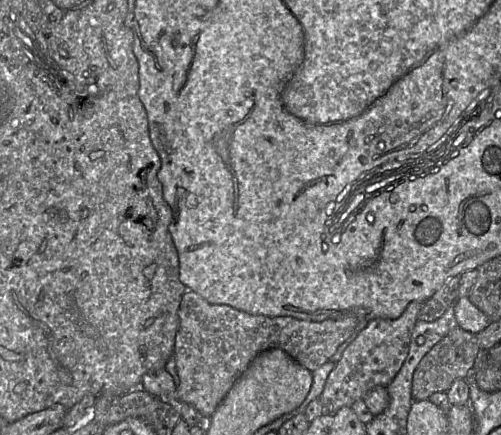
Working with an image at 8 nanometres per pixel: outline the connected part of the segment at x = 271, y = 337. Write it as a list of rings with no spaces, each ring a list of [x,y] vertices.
[[[186,290],[182,297],[178,317],[174,357],[179,385],[175,397],[193,406],[205,419],[216,411],[236,380],[263,351],[281,349],[314,372],[329,361],[360,322],[355,317],[314,321],[253,315],[229,305],[209,303],[191,290]]]

